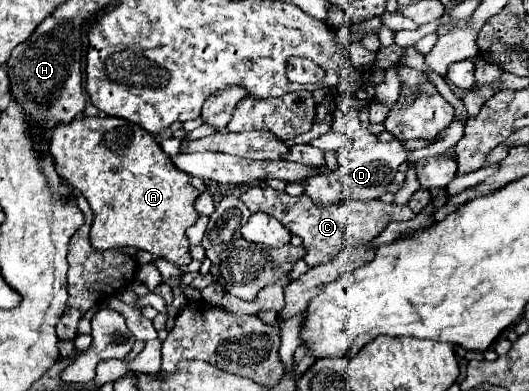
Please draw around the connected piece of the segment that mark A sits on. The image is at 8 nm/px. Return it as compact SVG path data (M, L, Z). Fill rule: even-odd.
M77 117L69 125L59 125L53 129L49 153L55 159L59 177L67 185L75 187L91 205L93 225L89 239L93 249L105 251L117 247L135 247L139 251L149 251L151 255L155 255L153 259L167 259L177 267L191 263L185 231L199 217L199 213L195 211L195 199L199 191L191 187L191 177L179 171L161 151L151 133L117 117Z

